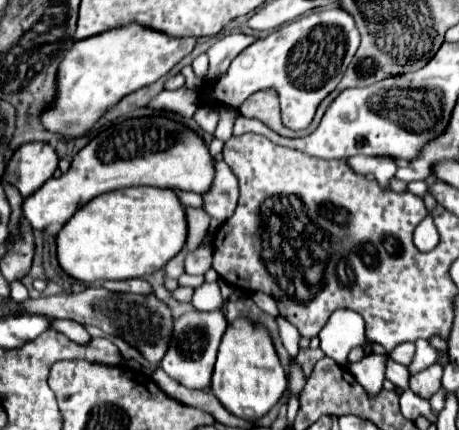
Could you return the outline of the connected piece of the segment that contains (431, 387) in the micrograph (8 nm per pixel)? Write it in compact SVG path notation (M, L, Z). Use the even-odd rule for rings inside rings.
M429 366L421 370L419 374L413 374L409 378L409 388L421 398L431 398L441 386L441 372L443 372L441 366Z

